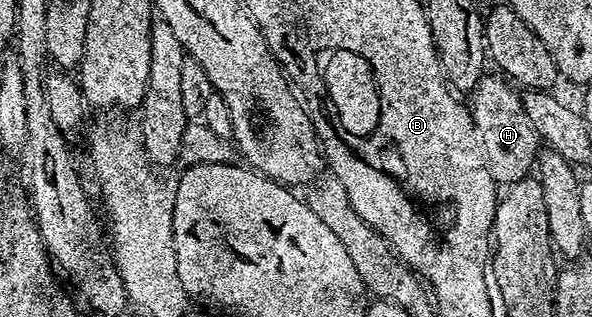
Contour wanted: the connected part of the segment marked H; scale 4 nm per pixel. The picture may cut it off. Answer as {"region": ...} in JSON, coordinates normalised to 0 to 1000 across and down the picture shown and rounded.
{"region":[[[816,230],[801,284],[792,290],[791,347],[818,445],[818,483],[824,495],[836,577],[860,584],[890,562],[904,536],[904,502],[912,479],[912,429],[885,344],[877,278],[860,246],[833,233]]]}

